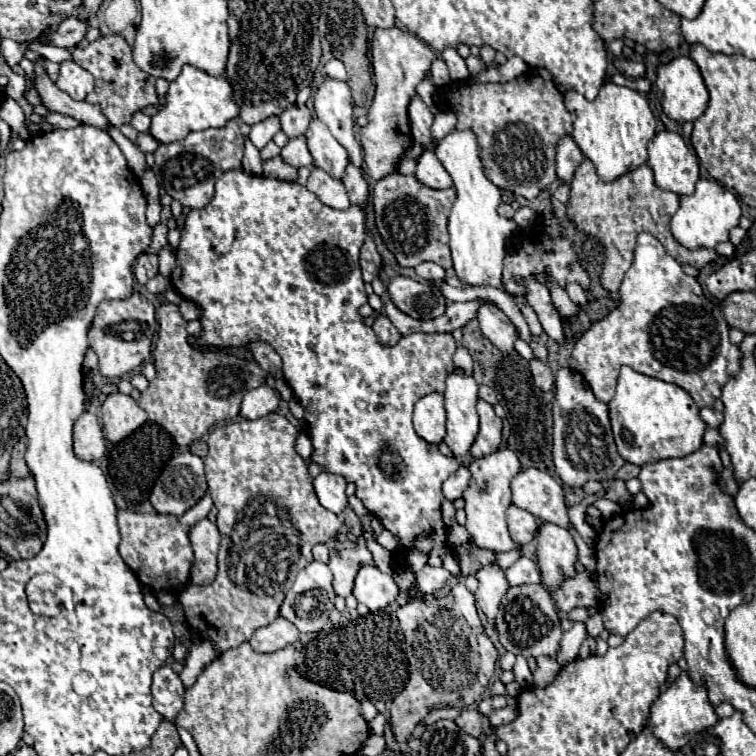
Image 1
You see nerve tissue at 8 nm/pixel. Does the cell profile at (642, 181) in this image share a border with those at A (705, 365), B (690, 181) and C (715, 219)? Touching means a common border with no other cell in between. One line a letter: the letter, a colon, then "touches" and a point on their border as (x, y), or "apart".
A: touches (633, 253)
B: touches (660, 186)
C: touches (675, 238)

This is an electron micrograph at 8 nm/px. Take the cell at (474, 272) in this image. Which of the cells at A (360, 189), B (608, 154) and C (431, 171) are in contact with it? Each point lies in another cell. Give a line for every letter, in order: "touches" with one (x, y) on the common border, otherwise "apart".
A: apart
B: apart
C: touches (443, 166)

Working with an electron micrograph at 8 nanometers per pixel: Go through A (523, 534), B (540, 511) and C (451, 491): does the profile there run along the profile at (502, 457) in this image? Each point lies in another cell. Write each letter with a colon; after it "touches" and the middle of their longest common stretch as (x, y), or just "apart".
A: touches (507, 526)
B: touches (510, 486)
C: touches (469, 481)

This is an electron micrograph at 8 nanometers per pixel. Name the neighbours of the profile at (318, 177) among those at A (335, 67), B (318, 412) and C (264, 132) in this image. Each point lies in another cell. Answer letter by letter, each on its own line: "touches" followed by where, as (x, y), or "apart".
A: apart
B: touches (324, 202)
C: apart

